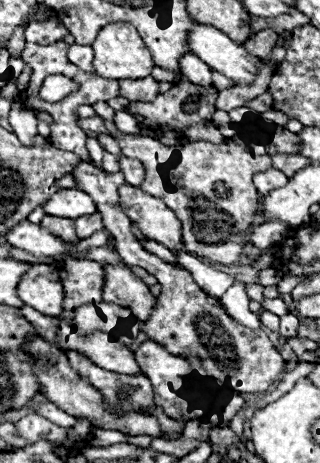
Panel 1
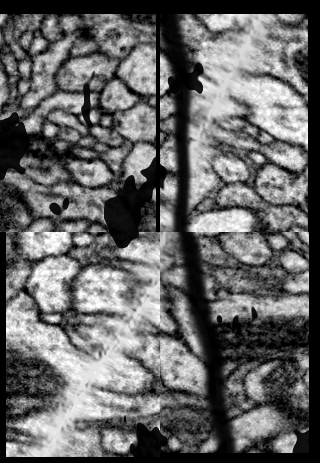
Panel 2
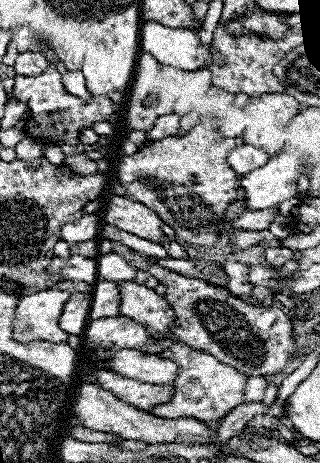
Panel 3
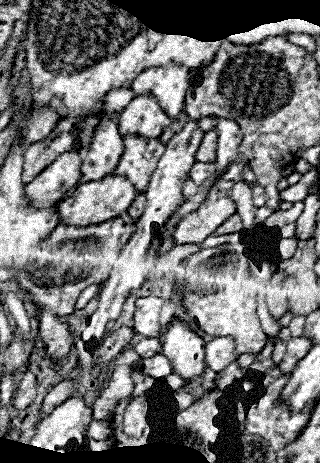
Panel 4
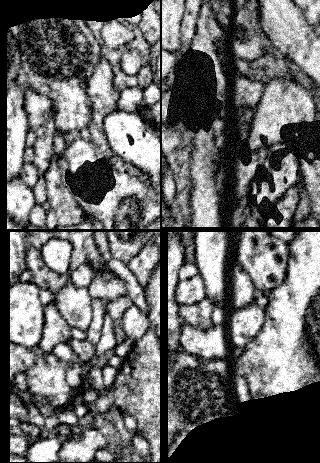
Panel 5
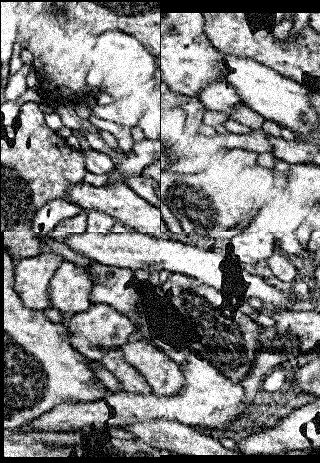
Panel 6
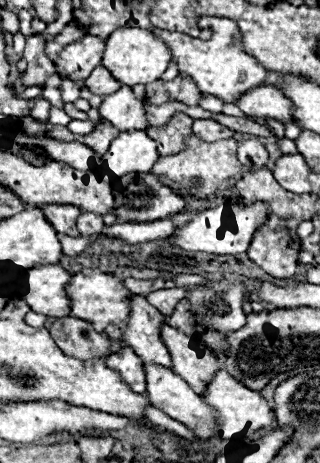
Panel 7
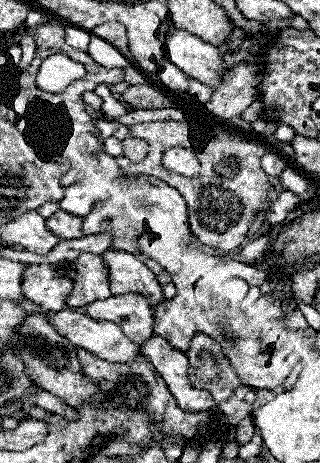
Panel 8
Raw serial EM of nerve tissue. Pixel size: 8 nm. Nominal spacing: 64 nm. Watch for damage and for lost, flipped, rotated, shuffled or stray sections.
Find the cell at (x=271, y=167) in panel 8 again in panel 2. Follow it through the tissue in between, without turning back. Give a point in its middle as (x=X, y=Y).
(x=231, y=168)

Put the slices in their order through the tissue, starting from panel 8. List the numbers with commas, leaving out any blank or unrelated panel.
8, 1, 3, 4, 6, 5, 2, 7

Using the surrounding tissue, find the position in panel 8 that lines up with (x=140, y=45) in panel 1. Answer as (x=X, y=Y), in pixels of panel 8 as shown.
(x=130, y=48)

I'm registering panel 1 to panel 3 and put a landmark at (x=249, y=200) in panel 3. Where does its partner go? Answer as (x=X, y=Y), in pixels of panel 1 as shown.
(x=259, y=217)

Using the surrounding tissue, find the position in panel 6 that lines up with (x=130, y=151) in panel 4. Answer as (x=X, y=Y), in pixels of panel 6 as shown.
(x=97, y=294)

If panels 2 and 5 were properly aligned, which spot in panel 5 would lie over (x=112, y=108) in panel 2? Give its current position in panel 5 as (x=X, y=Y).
(x=69, y=333)

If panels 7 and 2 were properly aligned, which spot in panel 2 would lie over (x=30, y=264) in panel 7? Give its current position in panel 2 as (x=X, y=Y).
(x=41, y=261)

